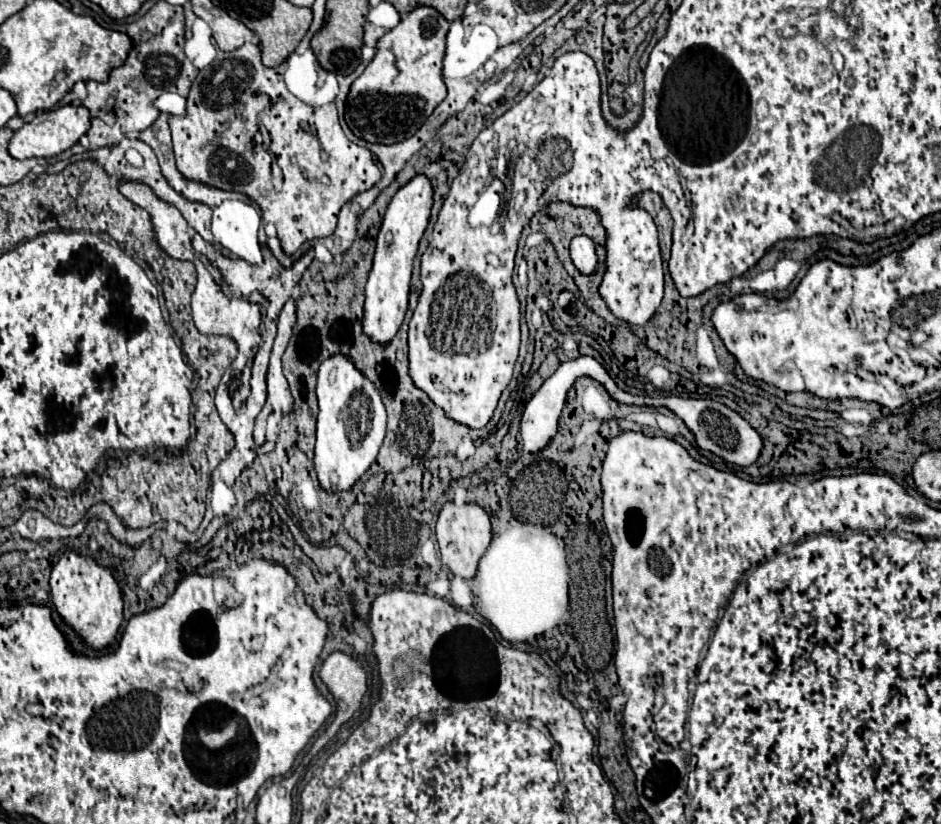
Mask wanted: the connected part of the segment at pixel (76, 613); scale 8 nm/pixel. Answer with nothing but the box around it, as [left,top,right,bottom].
[49,550,123,650]

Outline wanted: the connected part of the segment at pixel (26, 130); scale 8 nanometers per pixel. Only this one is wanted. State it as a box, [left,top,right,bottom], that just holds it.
[9,106,89,158]

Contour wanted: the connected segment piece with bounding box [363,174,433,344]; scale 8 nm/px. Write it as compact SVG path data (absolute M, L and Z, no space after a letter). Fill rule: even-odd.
M417 174L405 186L401 186L391 198L383 224L377 236L377 250L373 258L373 268L365 286L365 314L363 314L363 332L379 344L387 344L399 330L409 302L409 282L413 258L417 254L419 240L425 234L425 228L431 218L433 206L433 184L425 174Z

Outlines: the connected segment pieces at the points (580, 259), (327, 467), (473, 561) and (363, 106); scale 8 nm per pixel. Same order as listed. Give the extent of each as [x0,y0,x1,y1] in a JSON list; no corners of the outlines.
[[569,235,597,274],[315,352,385,492],[435,500,493,578],[345,6,449,144]]

